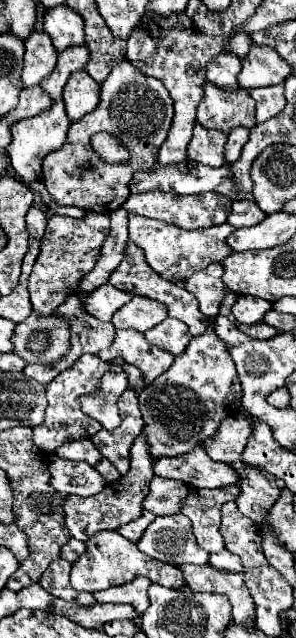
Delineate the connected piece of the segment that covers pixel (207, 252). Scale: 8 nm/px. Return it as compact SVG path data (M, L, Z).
M129 213L129 239L135 241L139 247L143 247L145 259L153 267L153 271L157 271L163 279L167 279L171 283L183 283L195 271L201 271L215 261L223 261L231 253L231 249L227 245L227 237L233 231L235 231L235 227L231 227L229 223L211 225L209 229L205 227L205 229L185 231L185 229L169 225L165 221L137 217L135 213Z

